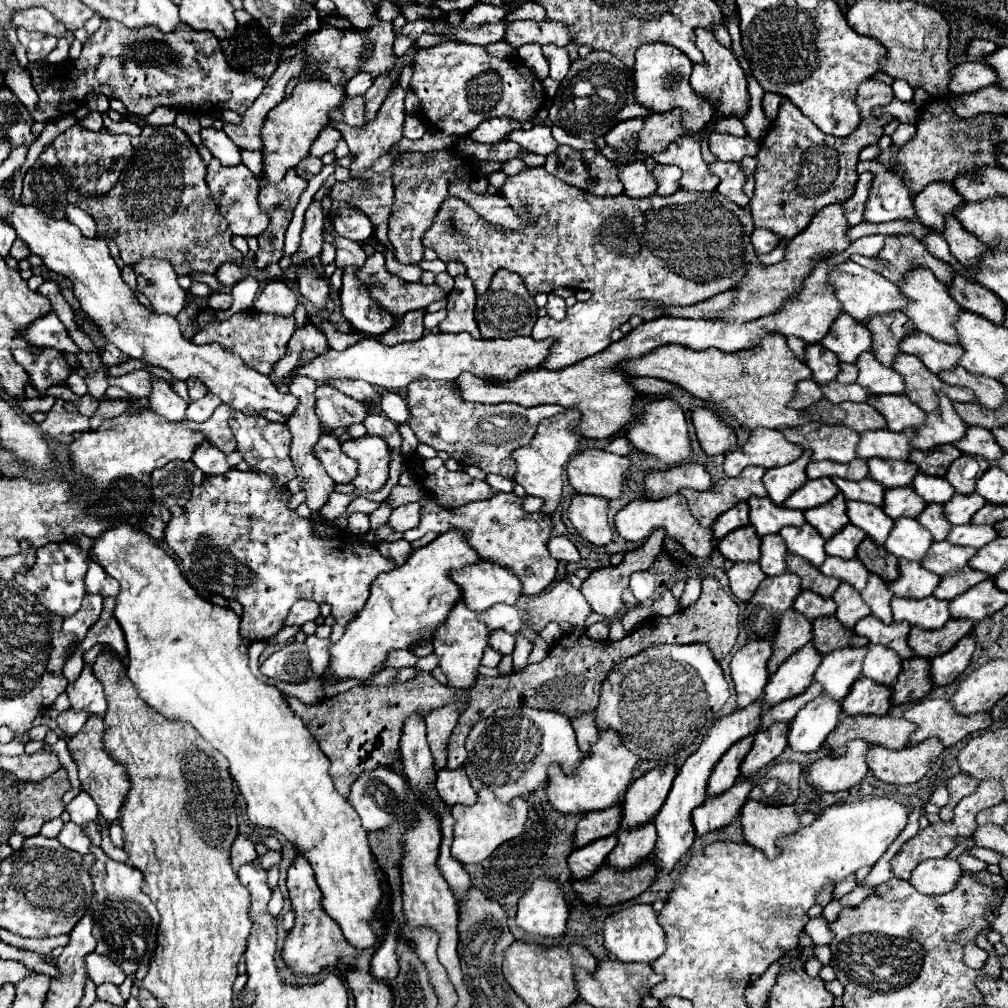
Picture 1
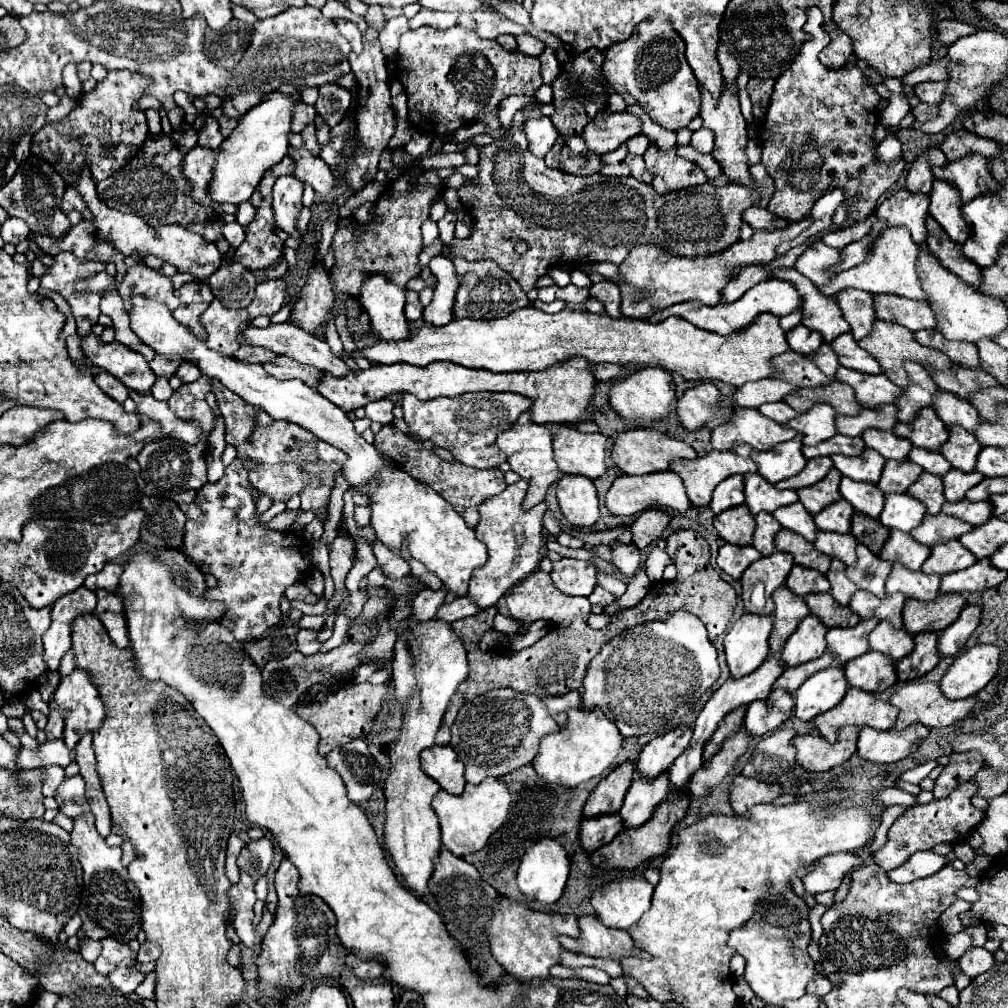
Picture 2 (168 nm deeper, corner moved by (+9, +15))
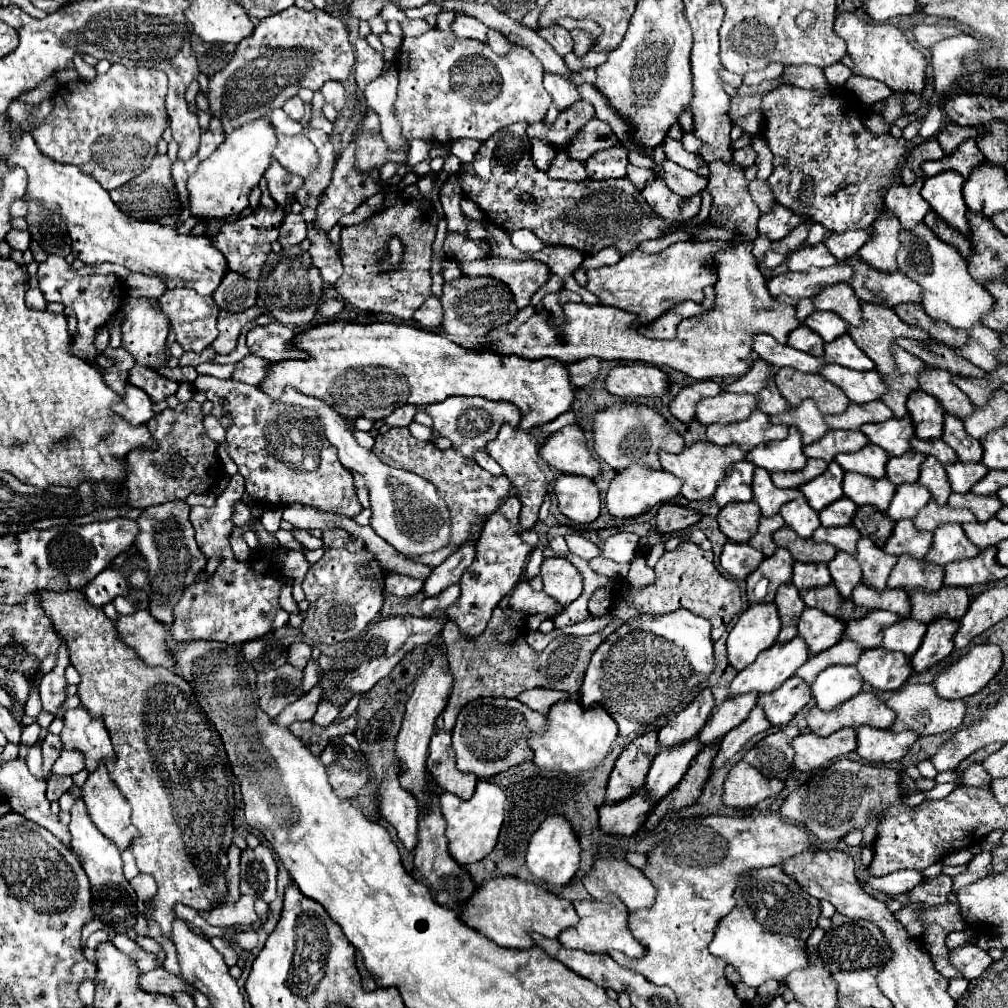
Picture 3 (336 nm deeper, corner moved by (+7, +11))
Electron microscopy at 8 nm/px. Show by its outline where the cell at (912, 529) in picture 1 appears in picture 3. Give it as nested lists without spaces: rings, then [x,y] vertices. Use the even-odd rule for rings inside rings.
[[[919,483],[899,485],[887,513],[893,521],[911,519],[917,515],[919,509],[923,509],[929,503],[929,499],[931,499],[929,489],[923,489],[923,485],[919,485]]]

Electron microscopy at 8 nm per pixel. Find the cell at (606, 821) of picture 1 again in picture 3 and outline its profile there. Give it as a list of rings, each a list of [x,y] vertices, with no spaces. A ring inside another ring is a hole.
[[[655,731],[643,733],[641,737],[631,741],[615,761],[605,803],[619,803],[623,801],[623,797],[635,795],[643,787],[647,769],[651,767],[651,761],[659,751],[661,749]]]

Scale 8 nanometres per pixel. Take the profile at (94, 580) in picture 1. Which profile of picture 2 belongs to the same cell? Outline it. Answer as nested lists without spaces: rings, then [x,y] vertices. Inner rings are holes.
[[[105,563],[99,573],[89,575],[85,579],[85,587],[87,589],[93,589],[93,591],[107,589],[111,593],[111,591],[117,589],[117,581],[119,581],[121,573],[123,573],[123,567],[121,565],[117,565],[117,563]]]

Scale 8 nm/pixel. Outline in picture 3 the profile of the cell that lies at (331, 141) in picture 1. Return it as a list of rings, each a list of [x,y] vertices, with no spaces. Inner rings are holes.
[[[295,95],[295,97],[291,97],[291,99],[287,99],[287,101],[285,101],[283,111],[285,111],[291,119],[299,121],[299,119],[305,115],[305,103]]]

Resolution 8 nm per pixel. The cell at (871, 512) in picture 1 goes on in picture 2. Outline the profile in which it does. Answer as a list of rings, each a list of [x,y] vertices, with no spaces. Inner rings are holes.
[[[843,477],[839,491],[841,491],[843,499],[853,505],[855,511],[867,513],[873,519],[879,517],[883,503],[885,503],[885,495],[877,489],[877,485],[869,485],[869,483],[861,483],[861,481]]]

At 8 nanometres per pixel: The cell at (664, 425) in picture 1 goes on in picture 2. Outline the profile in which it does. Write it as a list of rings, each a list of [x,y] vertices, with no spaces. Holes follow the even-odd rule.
[[[645,367],[641,371],[635,371],[633,375],[617,381],[609,391],[611,407],[633,427],[649,427],[655,421],[663,421],[671,409],[673,399],[675,399],[675,387],[671,373],[659,367]]]

